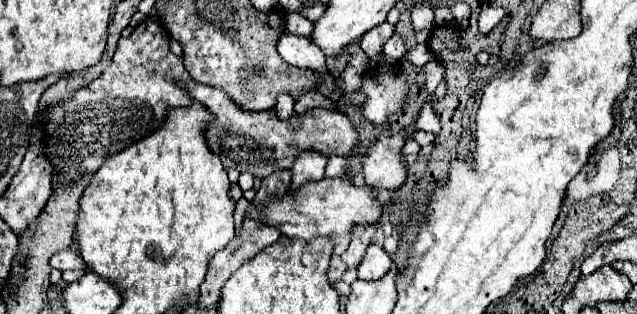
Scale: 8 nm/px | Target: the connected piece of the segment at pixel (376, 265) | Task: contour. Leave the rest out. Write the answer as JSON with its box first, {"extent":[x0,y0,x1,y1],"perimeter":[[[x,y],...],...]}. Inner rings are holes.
{"extent":[358,244,392,280],"perimeter":[[[370,244],[360,266],[358,266],[358,278],[360,280],[380,280],[392,266],[392,258],[376,244]]]}

